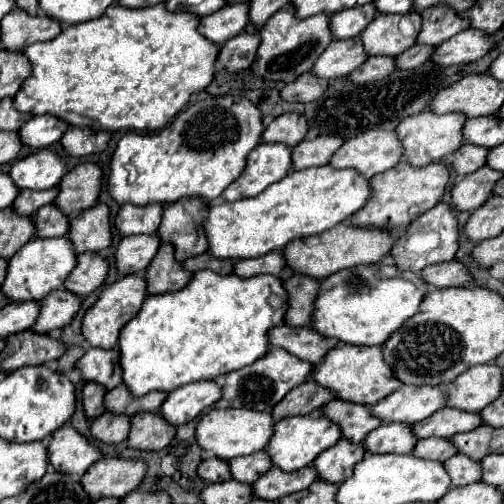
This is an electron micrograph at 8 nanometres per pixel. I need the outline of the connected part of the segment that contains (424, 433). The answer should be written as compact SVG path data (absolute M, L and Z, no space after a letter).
M444 407L440 411L436 411L432 417L416 423L414 433L420 439L426 439L426 437L448 437L450 439L456 433L472 431L480 425L482 425L480 413L460 411L460 409L454 409L454 407Z

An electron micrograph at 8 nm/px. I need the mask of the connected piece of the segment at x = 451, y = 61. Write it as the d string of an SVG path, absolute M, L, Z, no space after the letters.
M466 29L452 39L444 41L442 45L436 47L436 53L432 55L432 61L438 65L460 65L460 63L470 63L486 53L492 51L496 45L496 35L484 33L480 29Z

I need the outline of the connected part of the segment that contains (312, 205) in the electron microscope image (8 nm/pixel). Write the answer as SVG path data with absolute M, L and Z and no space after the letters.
M322 165L292 171L258 197L210 207L208 221L204 223L208 251L218 259L250 259L270 251L282 251L292 239L320 235L336 223L346 221L364 207L368 197L370 181L356 173L356 169Z

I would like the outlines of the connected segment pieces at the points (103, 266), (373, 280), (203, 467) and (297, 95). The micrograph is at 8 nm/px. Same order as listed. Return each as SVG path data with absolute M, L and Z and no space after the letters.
M96 253L78 255L78 265L70 273L64 287L80 297L96 291L108 277L108 261Z
M360 265L344 269L324 279L324 289L316 299L316 317L312 327L320 333L350 345L382 345L410 317L420 311L428 283L412 271L400 271L396 265Z
M218 457L214 459L204 459L198 467L198 475L208 481L208 483L218 483L218 481L228 481L230 475L230 465L228 461L222 461Z
M304 73L294 83L288 83L282 89L282 99L308 103L308 101L314 101L316 97L320 97L320 93L324 93L324 87L318 81L318 77L314 73Z

